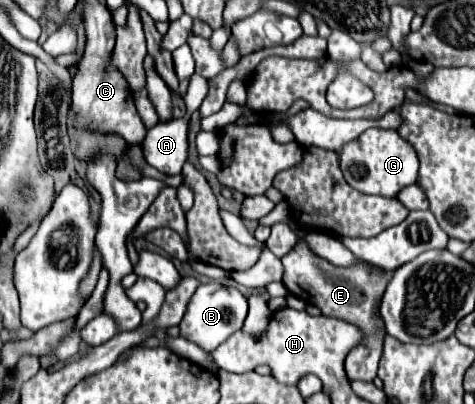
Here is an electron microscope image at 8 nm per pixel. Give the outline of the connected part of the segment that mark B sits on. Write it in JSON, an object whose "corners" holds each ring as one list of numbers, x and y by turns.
{"corners":[[201,283,187,303,185,315,179,323,181,337,197,343,205,351,215,351,223,341,227,341,235,331,243,327,247,317,247,297,243,297,235,287,225,287,221,283]]}

